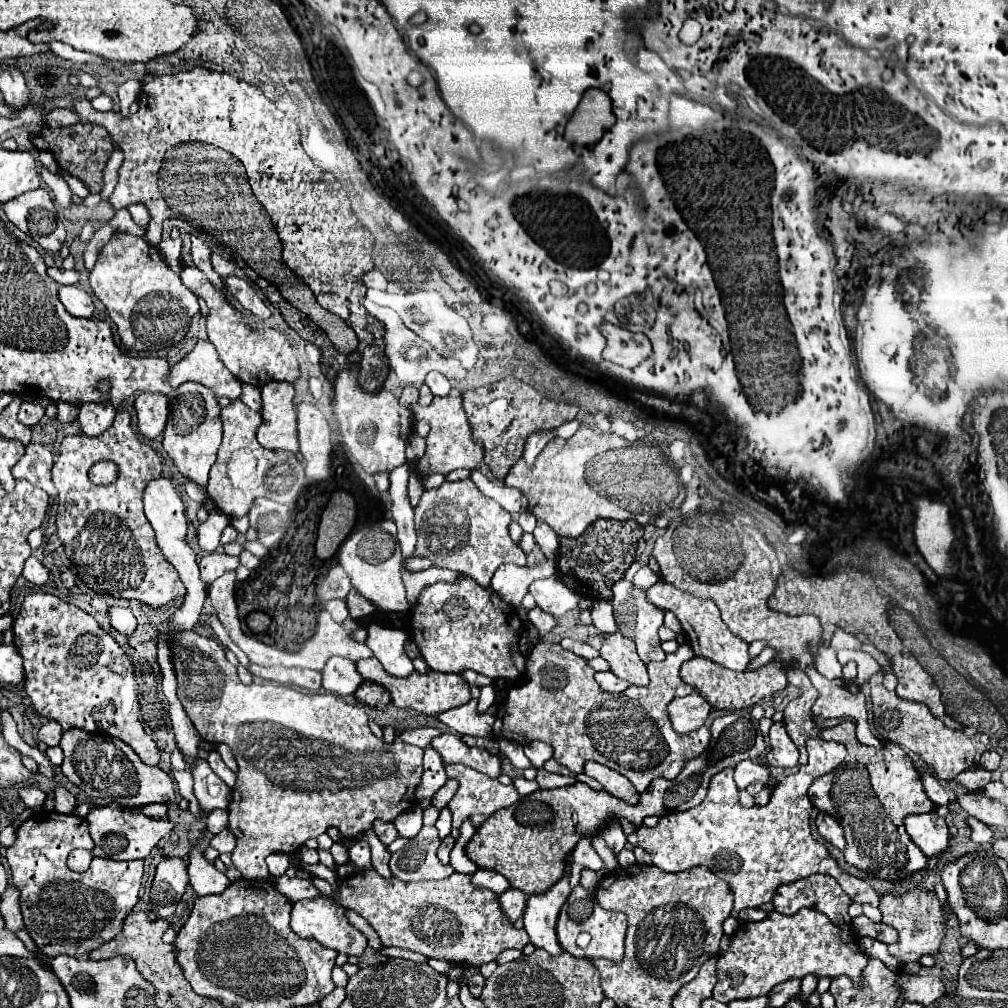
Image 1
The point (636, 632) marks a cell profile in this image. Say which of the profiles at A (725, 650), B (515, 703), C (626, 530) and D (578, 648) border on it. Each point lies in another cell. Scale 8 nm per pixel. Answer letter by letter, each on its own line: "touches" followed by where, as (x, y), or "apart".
A: touches (652, 602)
B: touches (657, 660)
C: touches (612, 586)
D: apart

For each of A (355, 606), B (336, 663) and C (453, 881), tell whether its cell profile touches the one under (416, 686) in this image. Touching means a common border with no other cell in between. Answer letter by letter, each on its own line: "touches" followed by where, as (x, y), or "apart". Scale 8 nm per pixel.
A: apart
B: touches (359, 672)
C: apart

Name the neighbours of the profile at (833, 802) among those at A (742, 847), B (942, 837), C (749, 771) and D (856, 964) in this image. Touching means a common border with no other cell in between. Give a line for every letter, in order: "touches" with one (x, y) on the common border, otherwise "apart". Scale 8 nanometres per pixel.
A: touches (827, 771)
B: touches (908, 832)
C: apart
D: apart

